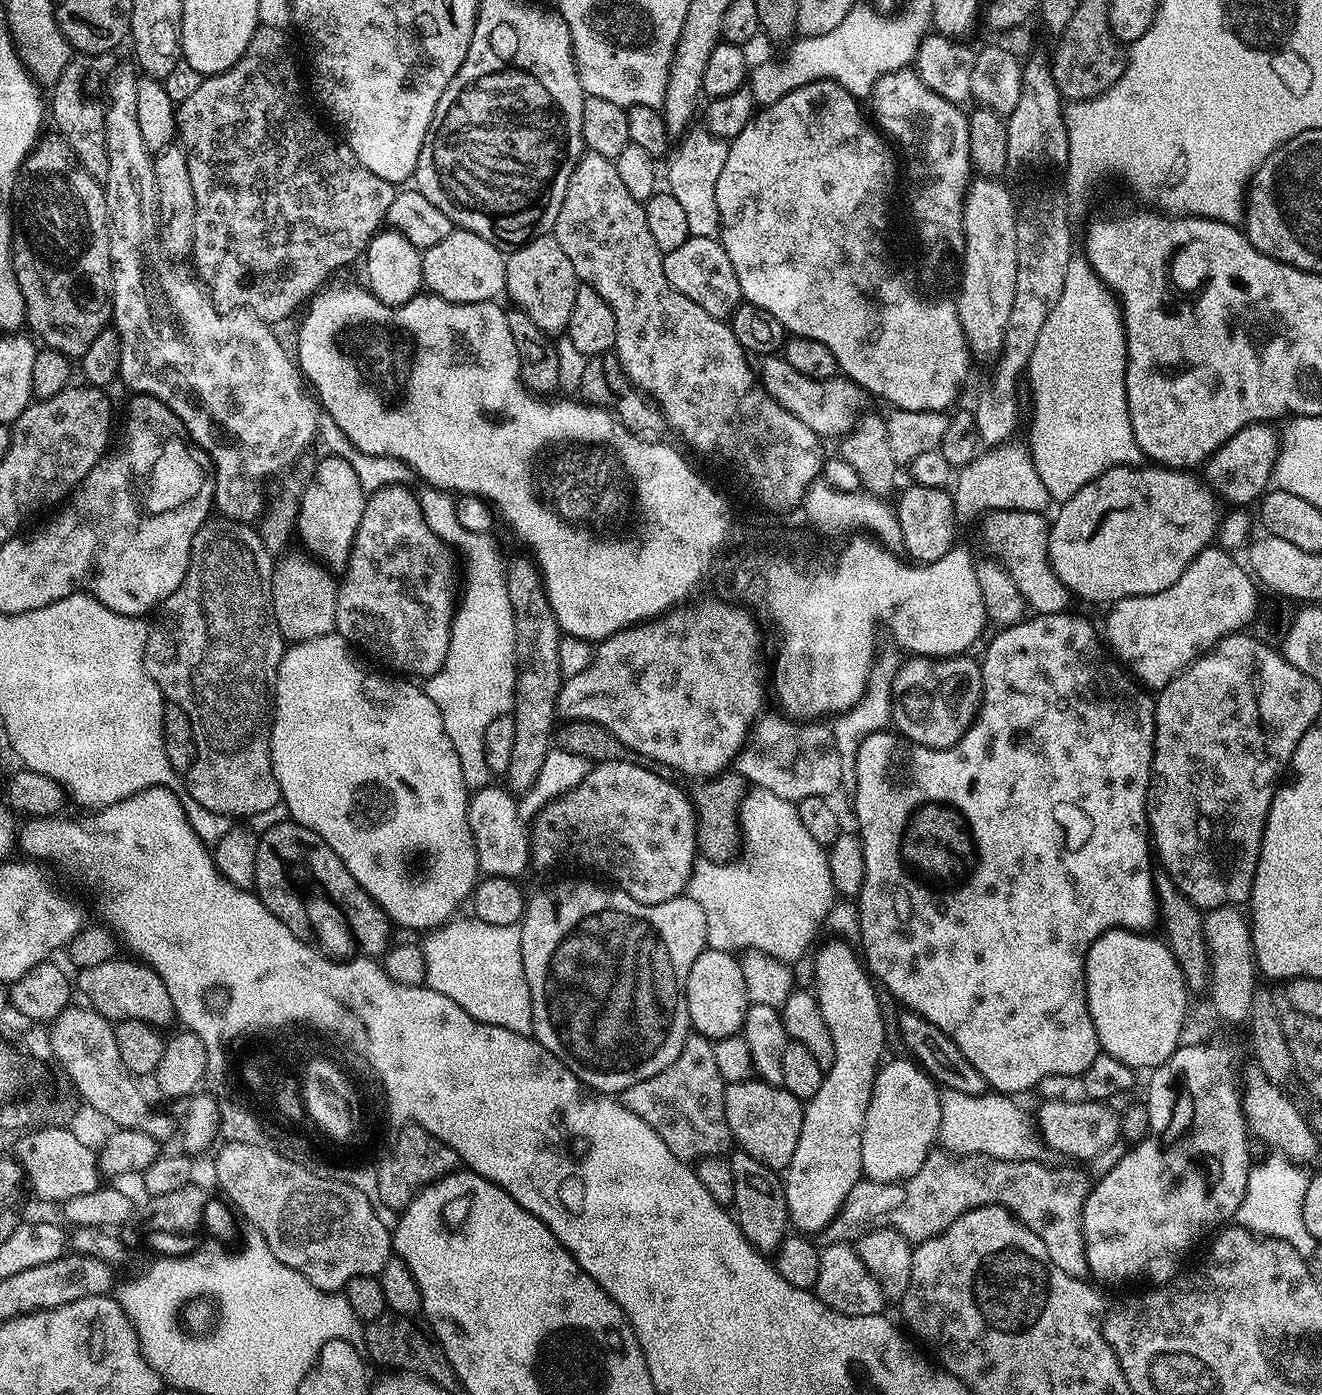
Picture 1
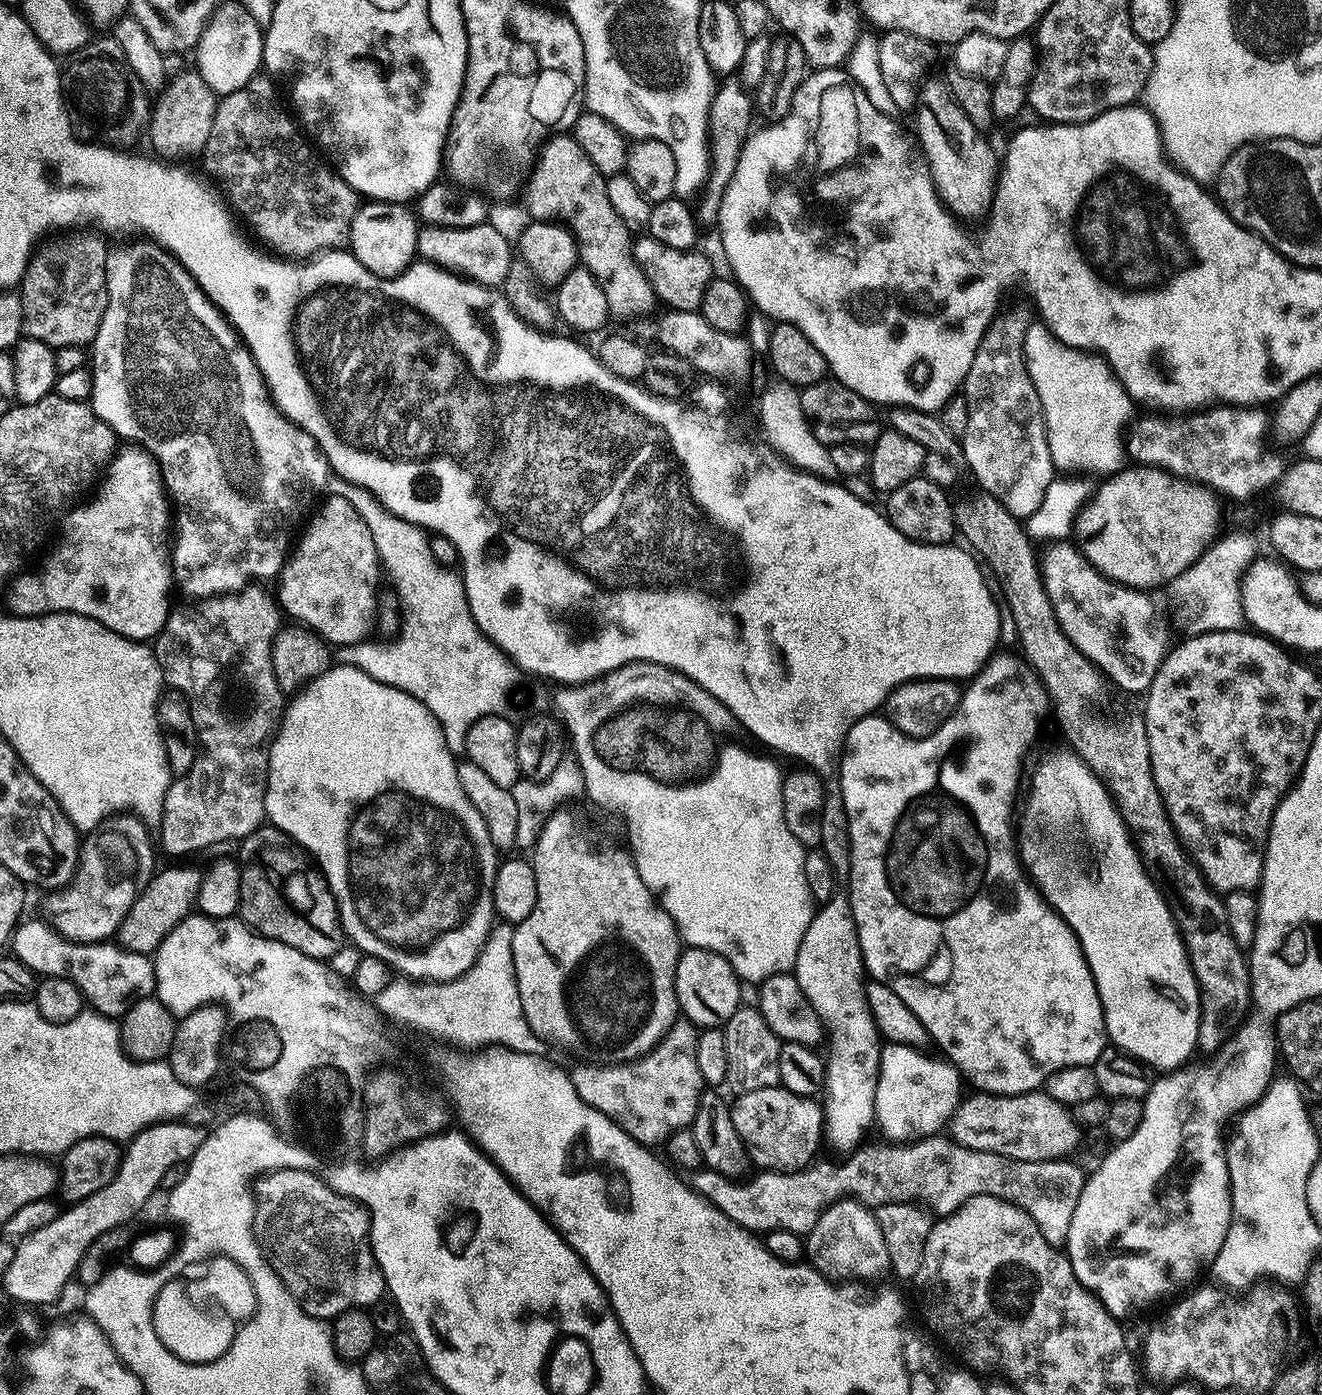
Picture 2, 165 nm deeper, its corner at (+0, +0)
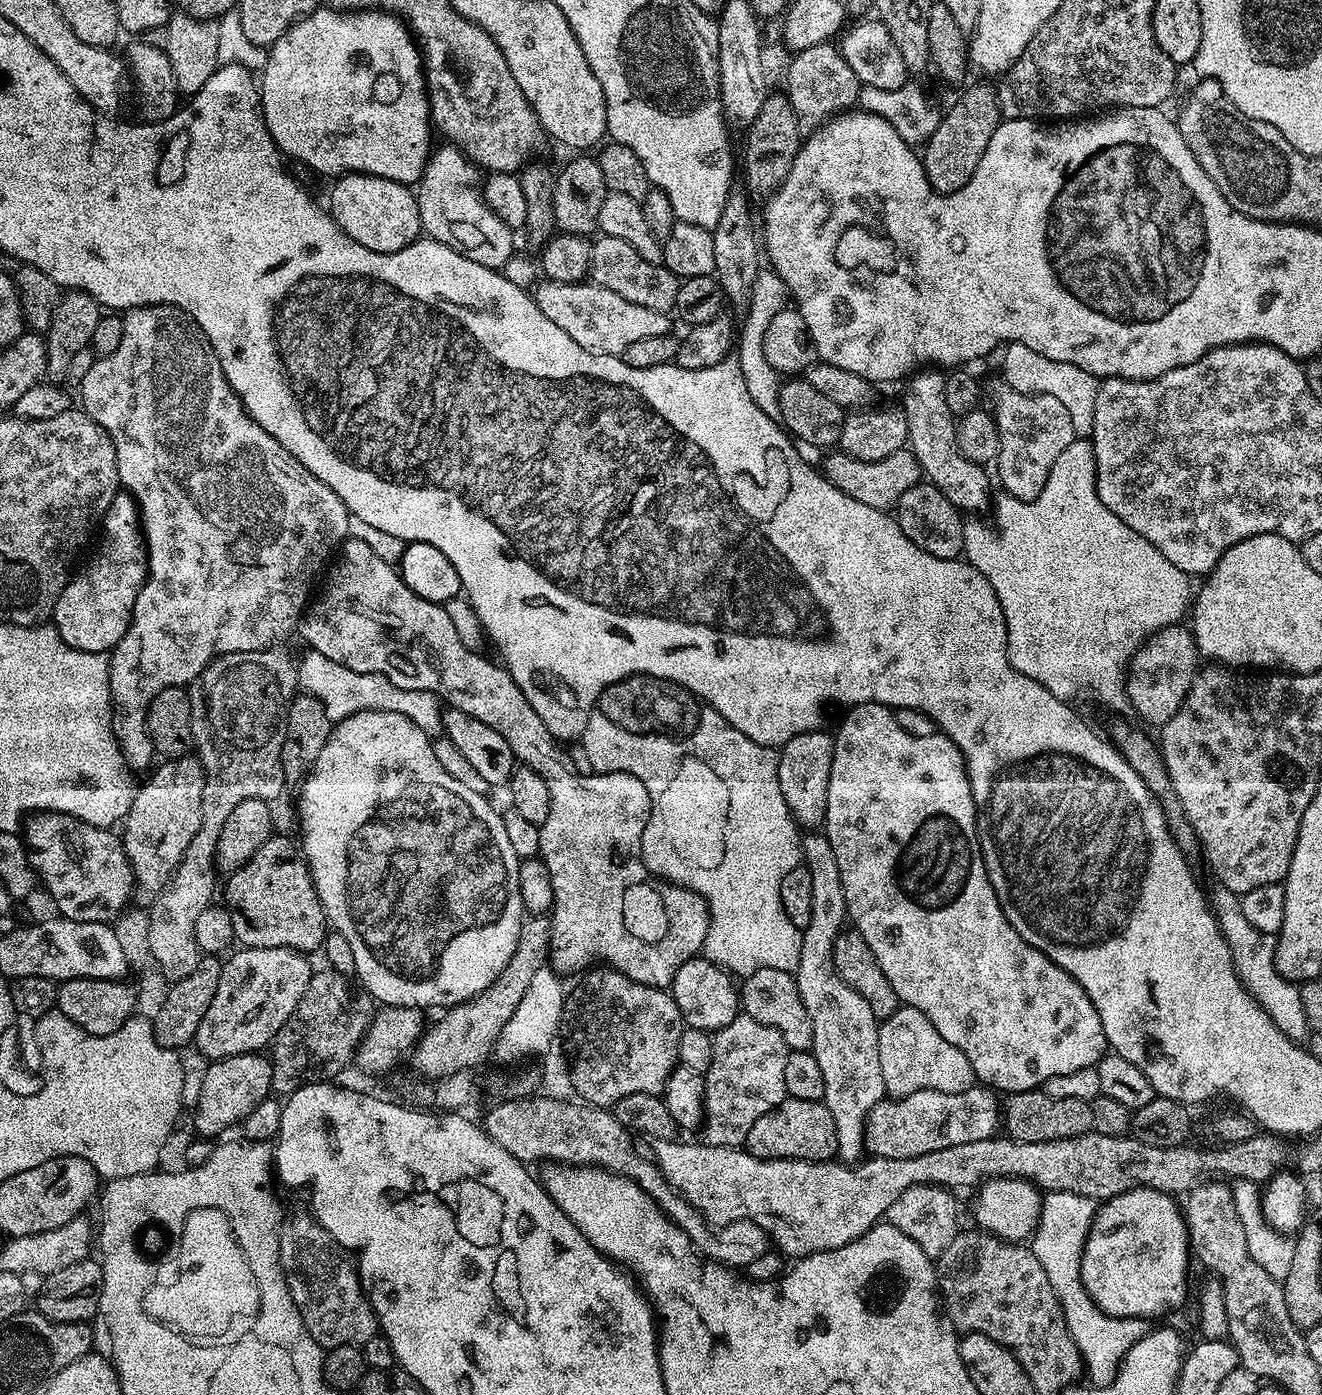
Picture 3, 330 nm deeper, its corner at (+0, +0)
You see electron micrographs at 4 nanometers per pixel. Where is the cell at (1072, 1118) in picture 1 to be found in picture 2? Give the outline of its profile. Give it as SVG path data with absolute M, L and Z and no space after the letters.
M1037 1090L1035 1092L1023 1092L1017 1096L995 1096L993 1092L977 1091L976 1096L965 1095L960 1101L960 1105L956 1107L956 1112L952 1115L951 1120L946 1125L947 1135L951 1141L955 1144L960 1144L963 1148L969 1148L970 1150L986 1150L987 1152L993 1152L994 1154L1002 1154L1006 1158L1014 1158L1015 1160L1057 1160L1069 1155L1067 1153L1071 1148L1076 1147L1080 1142L1080 1132L1082 1133L1081 1125L1077 1124L1072 1119L1069 1109L1065 1105L1060 1104L1054 1098L1050 1098L1048 1093L1043 1090Z

